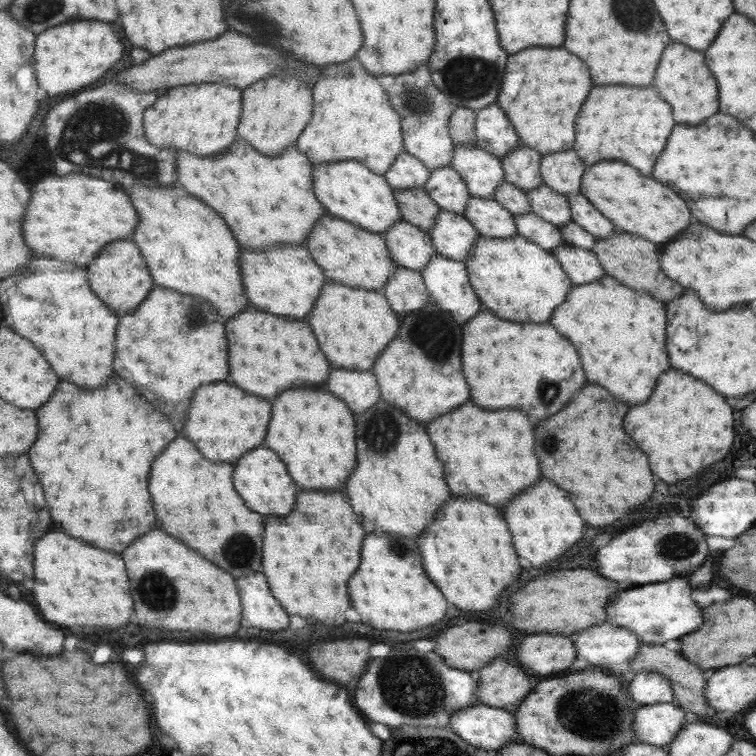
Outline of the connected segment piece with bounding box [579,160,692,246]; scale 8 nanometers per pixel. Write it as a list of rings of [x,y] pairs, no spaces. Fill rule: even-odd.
[[[604,160],[596,166],[590,166],[588,178],[583,177],[579,193],[611,219],[619,232],[637,235],[650,242],[660,242],[660,246],[678,236],[678,232],[684,230],[692,220],[686,202],[674,190],[652,178],[640,176],[636,168],[618,160]]]

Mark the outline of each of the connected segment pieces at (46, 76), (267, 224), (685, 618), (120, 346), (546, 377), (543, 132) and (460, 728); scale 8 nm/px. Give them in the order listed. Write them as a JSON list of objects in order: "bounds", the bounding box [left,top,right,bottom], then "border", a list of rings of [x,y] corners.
[{"bounds":[36,20,124,96],"border":[[[80,20],[80,22],[68,22],[64,26],[56,26],[52,30],[46,30],[40,34],[40,38],[36,40],[36,76],[38,76],[38,84],[42,90],[48,92],[48,96],[64,96],[68,92],[78,92],[84,86],[92,84],[94,80],[98,80],[100,76],[104,76],[112,64],[116,64],[124,54],[124,44],[122,38],[118,36],[118,32],[114,30],[112,24],[106,22],[92,22],[92,20]]]},{"bounds":[176,138,328,250],"border":[[[237,138],[223,152],[208,158],[181,150],[176,165],[176,182],[196,198],[204,198],[214,210],[220,210],[218,214],[228,218],[228,226],[236,230],[235,238],[240,238],[239,245],[244,249],[264,250],[278,244],[305,246],[315,222],[328,214],[312,192],[313,163],[295,147],[272,157]]]},{"bounds":[606,578,702,645],"border":[[[674,578],[669,582],[658,582],[652,585],[638,585],[636,588],[624,590],[611,598],[606,606],[608,621],[626,627],[639,636],[639,642],[646,645],[669,644],[672,640],[686,637],[684,634],[694,632],[702,626],[700,608],[690,598],[690,580]]]},{"bounds":[116,287,228,430],"border":[[[162,287],[153,288],[151,292],[152,296],[146,298],[138,310],[120,318],[120,334],[116,334],[116,374],[128,378],[128,382],[132,382],[140,394],[150,398],[156,410],[168,414],[168,418],[176,422],[176,430],[182,430],[194,390],[200,384],[228,378],[228,344],[224,318],[206,299]]]},{"bounds":[464,312,586,420],"border":[[[479,312],[474,322],[464,324],[464,374],[472,382],[472,400],[486,410],[524,410],[534,420],[542,420],[558,412],[586,384],[580,356],[560,332],[550,324],[514,324],[500,320],[492,312]]]},{"bounds":[498,48,592,155],"border":[[[528,48],[528,50],[522,50],[520,54],[512,54],[512,58],[508,58],[508,76],[506,78],[508,78],[506,80],[508,84],[504,84],[506,86],[504,90],[500,90],[498,104],[504,106],[504,110],[508,110],[508,118],[512,118],[512,122],[516,122],[516,130],[520,130],[522,145],[542,155],[570,150],[574,144],[576,114],[592,90],[588,66],[564,48]]]},{"bounds":[450,706,522,753],"border":[[[467,706],[450,718],[450,727],[472,746],[490,753],[522,742],[515,715],[502,707]]]}]

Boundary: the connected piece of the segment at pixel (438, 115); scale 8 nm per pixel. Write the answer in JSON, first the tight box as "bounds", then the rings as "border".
{"bounds":[387,62,455,171],"border":[[[424,62],[416,70],[394,76],[387,95],[402,118],[404,150],[423,162],[430,171],[450,165],[454,158],[455,146],[449,133],[449,118],[455,107],[450,96],[436,87],[428,62]]]}

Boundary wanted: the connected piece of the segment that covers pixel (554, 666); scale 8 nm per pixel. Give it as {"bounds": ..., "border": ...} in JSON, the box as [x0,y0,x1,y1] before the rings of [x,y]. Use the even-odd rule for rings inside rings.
{"bounds":[512,633,576,676],"border":[[[539,633],[526,636],[522,640],[522,644],[518,648],[514,648],[516,652],[512,652],[512,656],[516,658],[518,666],[524,670],[528,670],[532,674],[538,676],[548,676],[552,672],[560,672],[561,670],[572,669],[571,664],[576,658],[576,649],[574,647],[574,638],[566,635],[556,635]]]}

